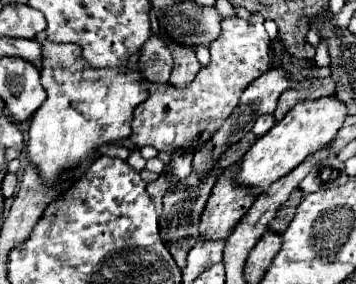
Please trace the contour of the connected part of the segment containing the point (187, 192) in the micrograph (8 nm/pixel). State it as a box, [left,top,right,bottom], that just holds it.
[160,166,222,268]

